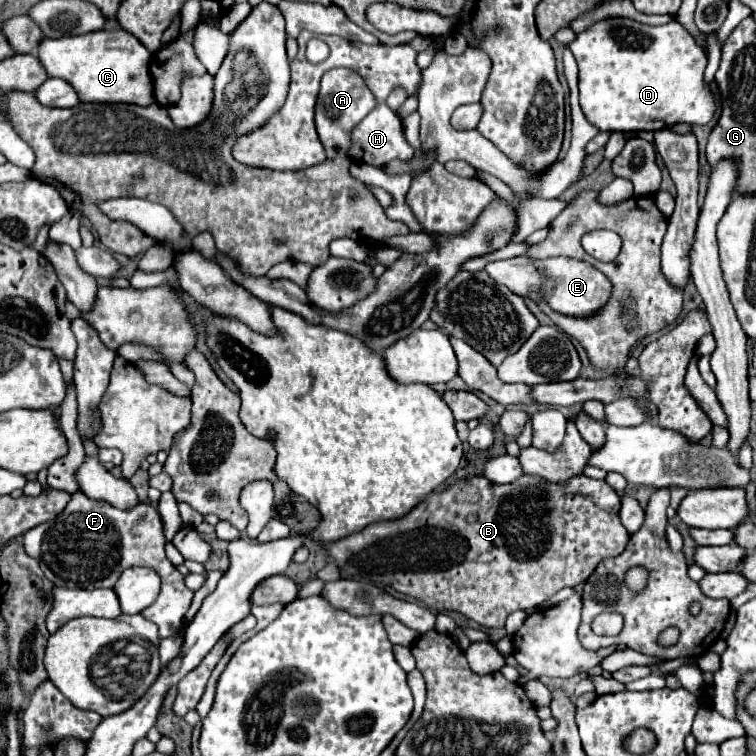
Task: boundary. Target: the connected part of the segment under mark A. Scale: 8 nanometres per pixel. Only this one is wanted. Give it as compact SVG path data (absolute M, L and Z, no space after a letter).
M341 69L341 71L327 71L321 79L321 89L315 105L315 125L317 125L317 135L325 147L325 153L329 159L333 157L343 157L347 155L349 149L349 135L351 129L375 107L375 97L363 83L363 79L351 71L351 69Z

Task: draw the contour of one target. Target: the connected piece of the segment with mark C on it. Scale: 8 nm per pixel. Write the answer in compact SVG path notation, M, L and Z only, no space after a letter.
M101 29L61 39L41 39L37 59L49 77L69 81L81 103L153 103L153 83L149 77L151 53L125 29Z

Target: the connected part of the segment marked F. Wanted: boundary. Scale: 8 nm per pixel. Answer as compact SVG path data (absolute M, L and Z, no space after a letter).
M73 493L63 513L23 535L23 547L29 557L39 561L45 577L57 587L111 589L119 575L131 565L149 565L151 569L157 569L157 575L161 577L161 593L155 605L141 611L141 615L159 627L161 639L179 629L193 599L193 591L185 587L183 575L165 557L163 523L159 513L147 503L137 503L133 509L117 509L107 501L93 501L83 493Z

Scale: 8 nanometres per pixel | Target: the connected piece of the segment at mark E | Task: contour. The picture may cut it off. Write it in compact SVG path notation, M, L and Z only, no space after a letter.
M514 257L491 261L489 263L489 275L509 287L517 295L529 295L533 301L547 301L551 309L571 315L571 317L585 317L593 315L597 309L601 309L609 295L611 295L611 283L609 279L597 271L593 265L569 257L551 257L545 261L533 261L527 257Z

